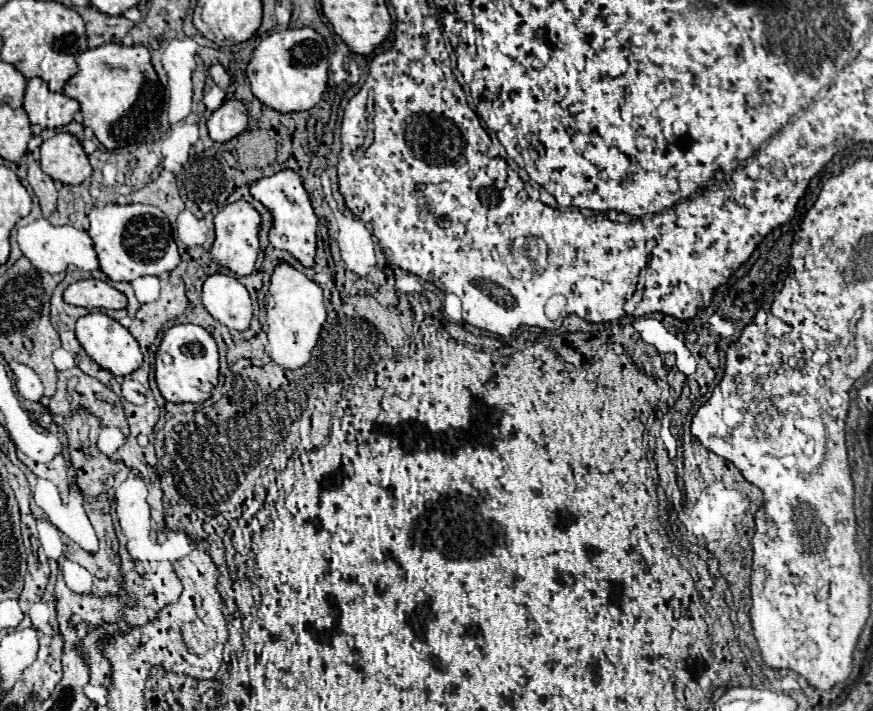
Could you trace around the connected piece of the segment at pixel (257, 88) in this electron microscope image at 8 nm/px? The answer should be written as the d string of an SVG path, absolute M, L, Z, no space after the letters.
M310 27L302 29L286 29L268 35L254 49L252 59L246 67L246 77L250 81L254 97L280 113L306 111L312 109L326 89L328 81L328 61L326 61L326 43L324 39Z

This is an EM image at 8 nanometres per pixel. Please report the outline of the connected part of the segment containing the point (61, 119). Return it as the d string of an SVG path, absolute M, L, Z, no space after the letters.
M30 79L24 95L24 111L28 113L32 125L40 125L42 129L58 129L74 119L80 105L64 93L48 91L42 79Z

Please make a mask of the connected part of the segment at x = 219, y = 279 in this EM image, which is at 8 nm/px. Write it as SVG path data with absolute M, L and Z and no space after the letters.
M214 273L204 281L202 303L206 311L228 329L244 331L252 319L252 301L246 287L228 273Z

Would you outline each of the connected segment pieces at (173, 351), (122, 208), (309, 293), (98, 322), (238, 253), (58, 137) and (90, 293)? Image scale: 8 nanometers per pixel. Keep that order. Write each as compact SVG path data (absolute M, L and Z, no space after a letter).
M174 325L164 331L156 351L156 385L170 403L202 403L218 383L218 347L212 335L198 325Z
M144 203L130 205L104 205L96 207L88 215L90 227L88 235L94 243L94 251L100 261L102 273L112 281L134 281L144 275L170 273L178 267L180 255L176 243L172 239L172 229L166 215L154 207Z
M278 261L270 277L270 289L264 297L264 307L268 313L268 355L272 361L284 369L298 369L306 365L320 337L322 323L326 321L322 289L290 263Z
M90 313L86 317L80 317L76 323L76 339L88 353L92 361L96 361L102 369L110 371L116 377L124 377L134 373L138 367L142 367L142 353L136 339L130 335L128 329L124 329L118 321L110 319L106 313Z
M236 201L232 205L226 205L214 217L214 227L216 227L216 239L212 245L212 257L240 277L250 275L258 255L258 227L260 227L258 211L252 209L246 201Z
M56 133L40 145L40 167L46 175L64 185L80 185L92 175L80 141L70 133Z
M82 279L64 291L64 301L86 309L124 309L126 295L100 279Z

